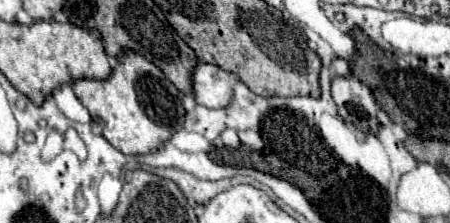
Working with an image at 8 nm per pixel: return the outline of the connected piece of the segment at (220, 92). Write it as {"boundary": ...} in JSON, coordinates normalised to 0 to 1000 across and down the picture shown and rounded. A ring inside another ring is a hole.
{"boundary":[[[440,283],[427,318],[427,426],[431,453],[453,480],[498,480],[511,453],[516,345],[484,291]]]}

